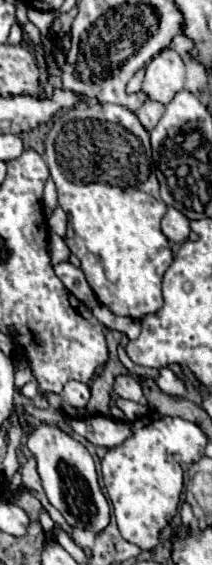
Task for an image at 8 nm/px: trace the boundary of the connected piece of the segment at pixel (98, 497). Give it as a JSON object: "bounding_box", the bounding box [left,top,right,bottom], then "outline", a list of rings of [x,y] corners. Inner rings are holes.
{"bounding_box":[28,424,110,534],"outline":[[[38,424],[34,428],[28,438],[28,448],[38,460],[38,474],[42,478],[42,486],[50,504],[60,510],[66,522],[72,528],[88,528],[94,534],[106,530],[106,526],[110,524],[110,506],[98,486],[98,474],[88,450],[62,430],[46,424]]]}

